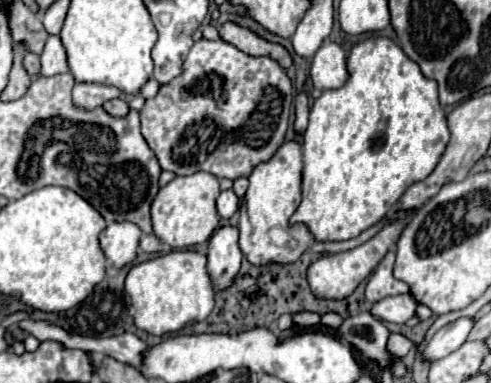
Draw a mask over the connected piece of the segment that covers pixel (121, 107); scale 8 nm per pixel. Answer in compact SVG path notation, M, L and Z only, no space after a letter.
M110 99L102 107L114 117L124 117L128 113L128 103L124 99Z

